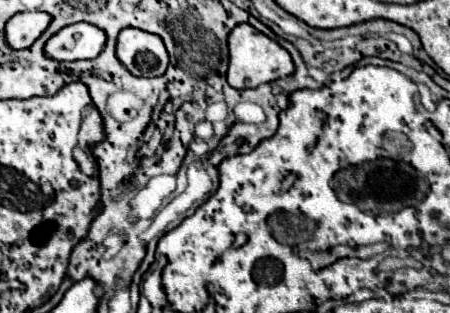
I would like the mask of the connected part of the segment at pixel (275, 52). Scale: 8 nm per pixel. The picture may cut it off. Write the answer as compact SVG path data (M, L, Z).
M238 24L228 34L228 48L230 48L230 62L226 80L232 88L244 90L244 88L258 88L264 82L272 82L284 76L290 76L294 72L294 64L290 54L274 40L252 28L250 24Z

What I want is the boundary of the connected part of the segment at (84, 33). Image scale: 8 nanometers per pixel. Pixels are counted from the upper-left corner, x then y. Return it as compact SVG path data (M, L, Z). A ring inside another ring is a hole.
M78 22L64 26L44 44L44 54L52 60L88 60L96 58L106 44L106 34L88 24Z

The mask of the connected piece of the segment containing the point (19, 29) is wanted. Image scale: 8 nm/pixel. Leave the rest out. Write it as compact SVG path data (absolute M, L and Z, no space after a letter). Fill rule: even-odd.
M22 12L12 16L6 22L4 38L6 44L14 50L30 48L32 42L44 32L44 28L50 24L50 16L46 12Z

